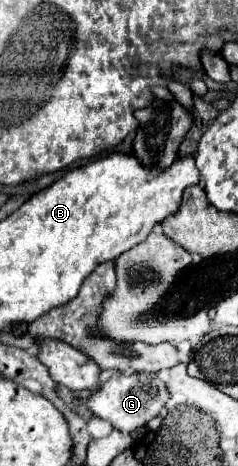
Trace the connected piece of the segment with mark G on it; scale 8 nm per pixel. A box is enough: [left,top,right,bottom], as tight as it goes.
[89,374,169,434]

